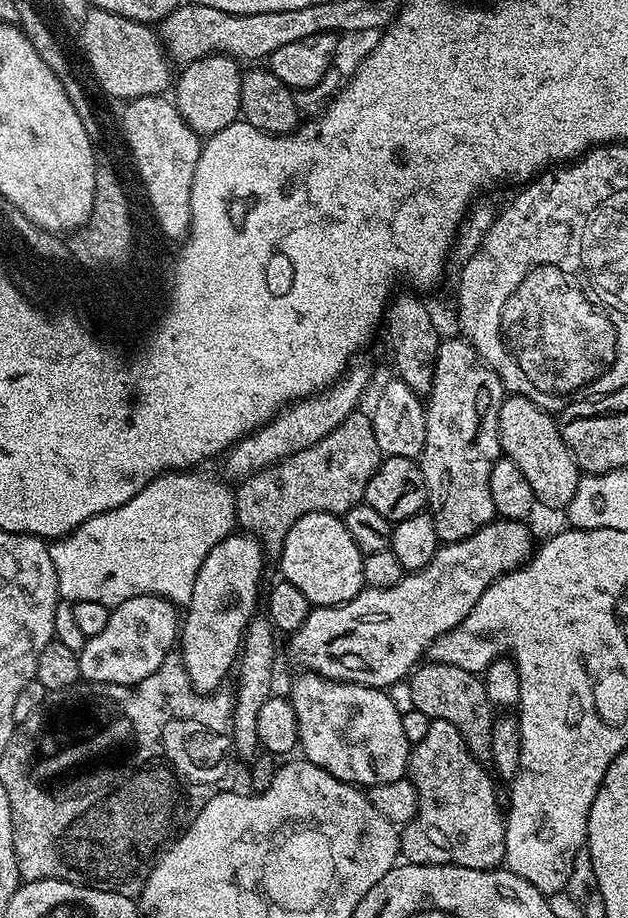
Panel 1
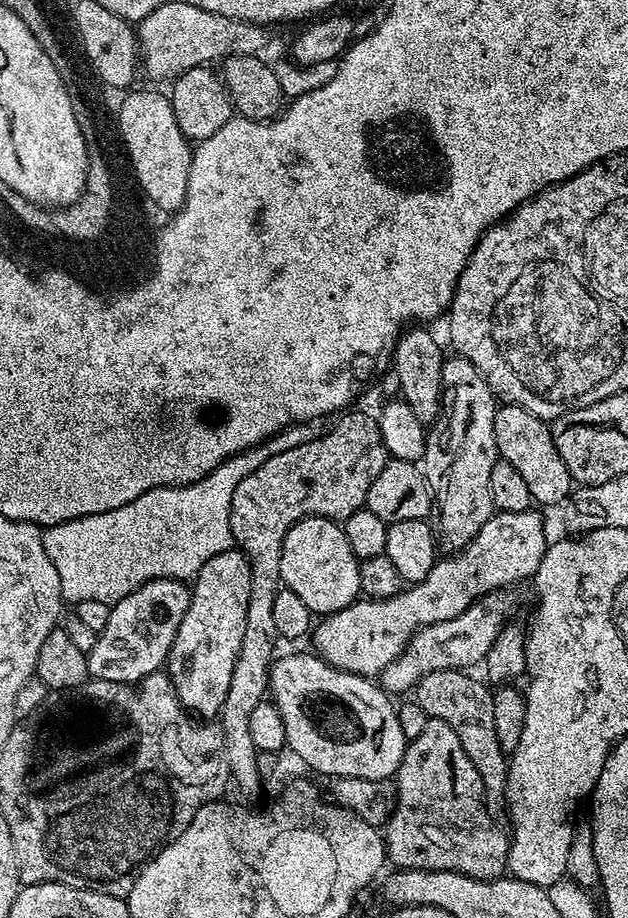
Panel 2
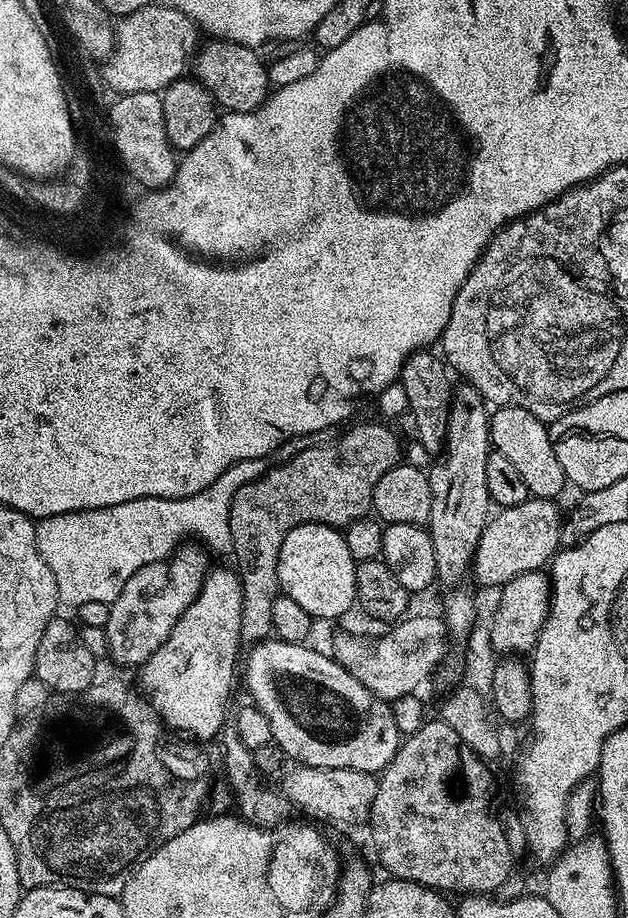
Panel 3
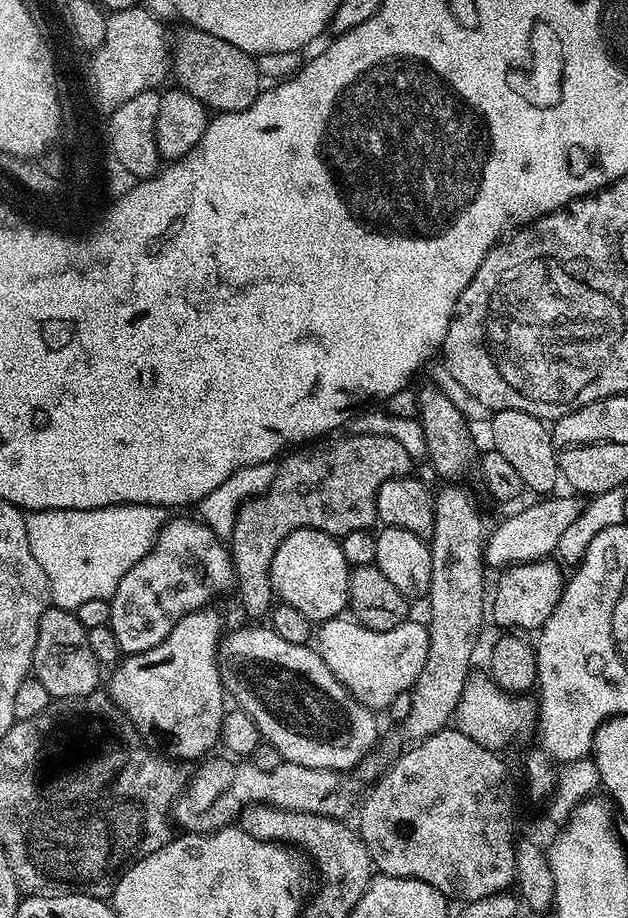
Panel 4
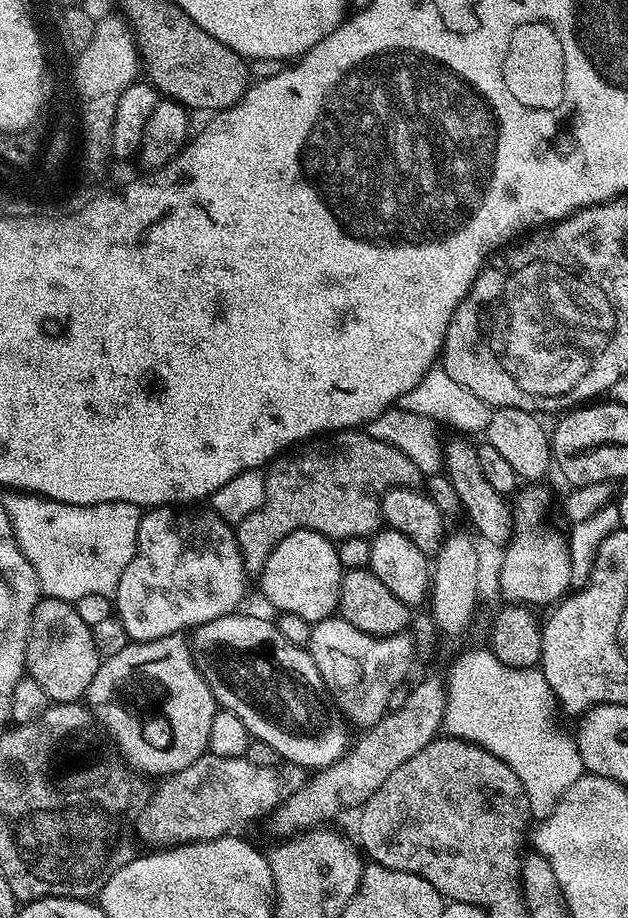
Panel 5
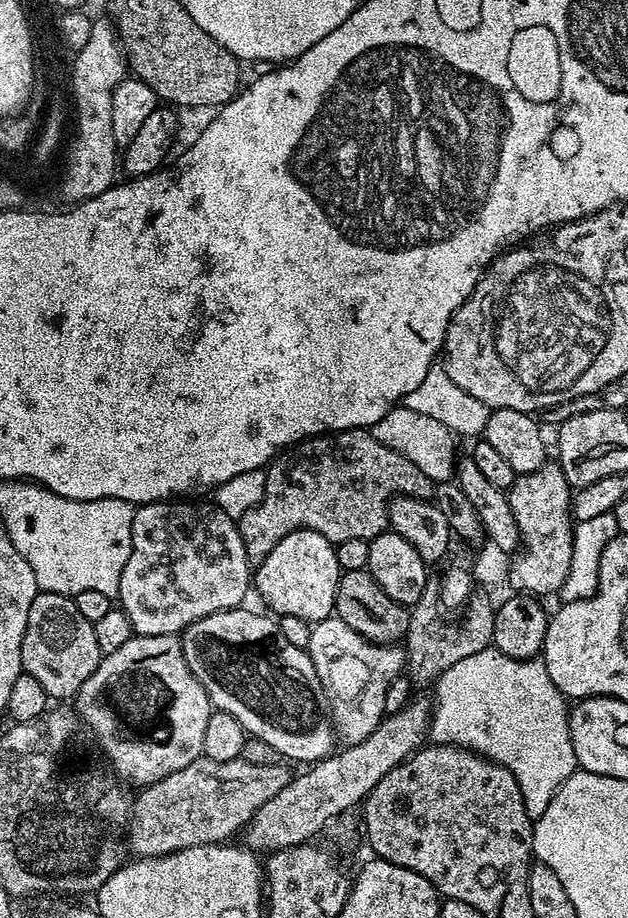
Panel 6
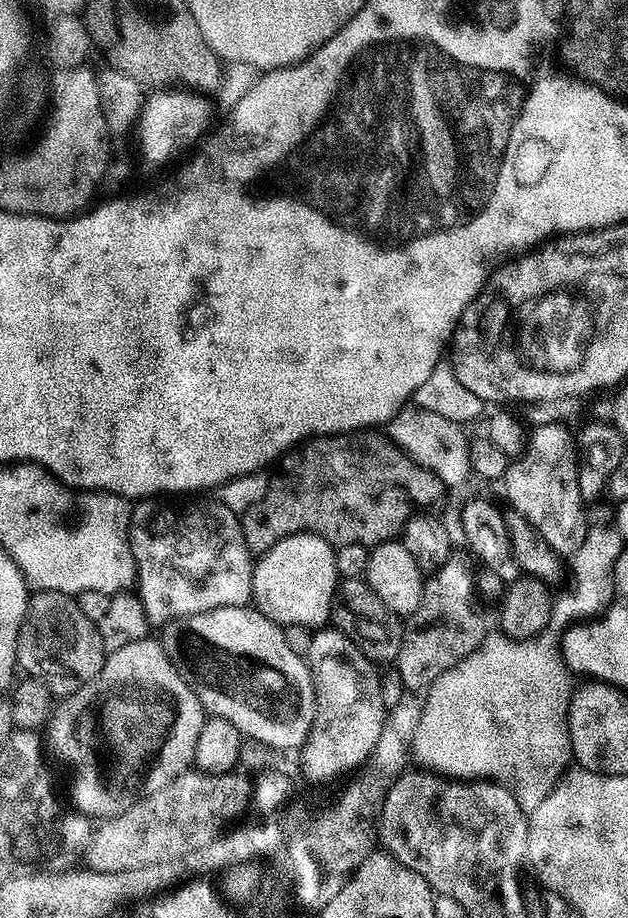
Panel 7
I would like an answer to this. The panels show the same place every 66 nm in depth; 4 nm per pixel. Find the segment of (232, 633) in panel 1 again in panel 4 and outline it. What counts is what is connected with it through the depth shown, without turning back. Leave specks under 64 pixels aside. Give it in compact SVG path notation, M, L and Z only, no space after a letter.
M209 606L186 614L174 630L158 642L158 646L125 655L113 671L117 672L106 680L106 688L108 684L112 691L111 699L121 708L130 709L132 723L137 726L156 724L157 730L172 747L171 755L180 762L199 761L211 753L208 751L212 747L220 744L226 693L220 680L218 653L226 627L223 618L214 609Z

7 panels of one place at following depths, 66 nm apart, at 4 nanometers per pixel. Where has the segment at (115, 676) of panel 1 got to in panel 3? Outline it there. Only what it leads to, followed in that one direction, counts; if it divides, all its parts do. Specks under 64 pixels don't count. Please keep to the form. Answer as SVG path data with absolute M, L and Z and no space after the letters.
M188 542L176 549L166 560L144 566L122 586L122 594L110 604L110 622L103 628L108 639L108 656L120 664L144 664L166 642L174 622L198 598L204 579L208 577L209 553L203 547Z

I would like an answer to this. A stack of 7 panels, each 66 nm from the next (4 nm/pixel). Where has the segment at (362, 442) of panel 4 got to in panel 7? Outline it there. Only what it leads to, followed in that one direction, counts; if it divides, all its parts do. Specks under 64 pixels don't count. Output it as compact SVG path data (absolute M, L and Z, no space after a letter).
M357 430L354 432L341 432L334 436L314 436L293 447L284 453L275 465L276 473L273 471L268 478L266 486L266 494L256 505L250 506L250 510L246 510L240 516L240 525L242 526L242 534L246 538L246 546L252 551L253 557L259 558L265 552L269 552L278 542L282 542L282 538L294 536L298 532L309 532L315 536L321 536L327 544L339 546L349 544L350 542L358 542L375 546L385 544L388 540L395 540L404 531L404 523L409 516L413 515L417 510L428 510L431 504L436 504L443 498L446 493L446 487L443 481L439 480L430 470L424 469L414 461L401 449L398 445L393 444L387 435L381 434L376 430Z

